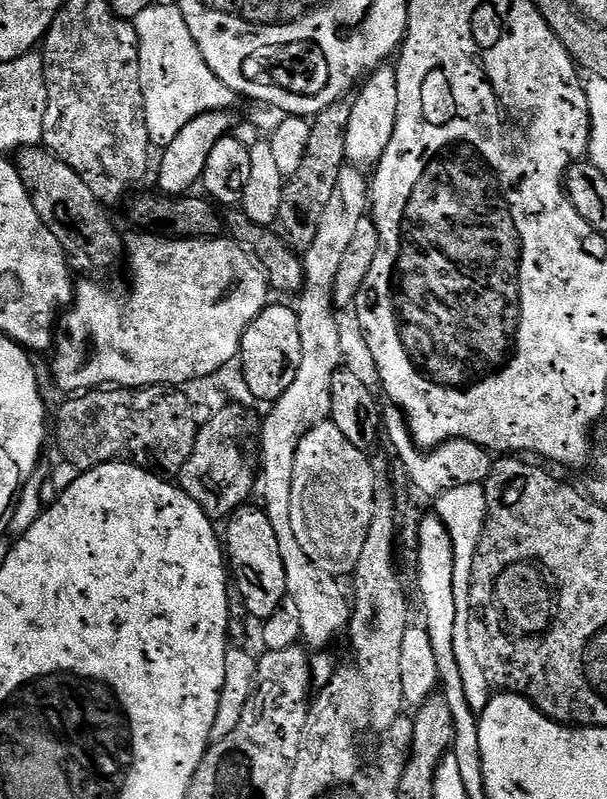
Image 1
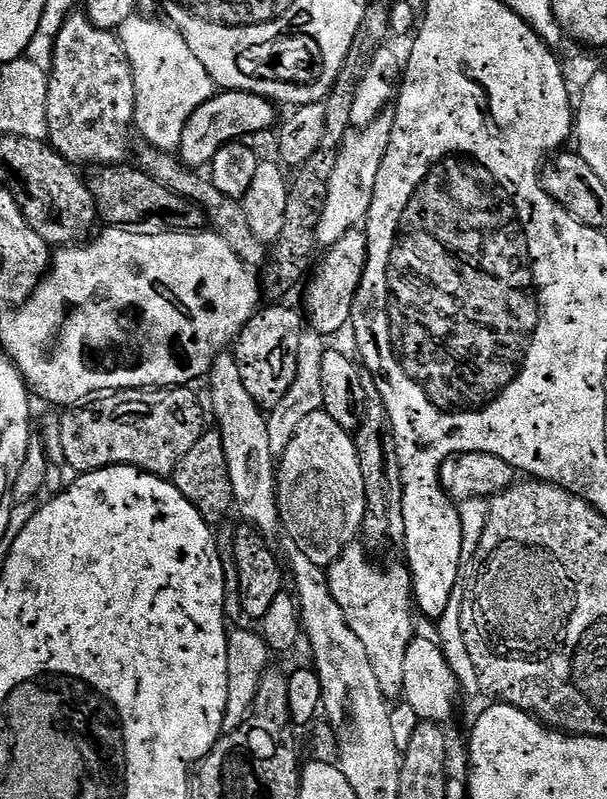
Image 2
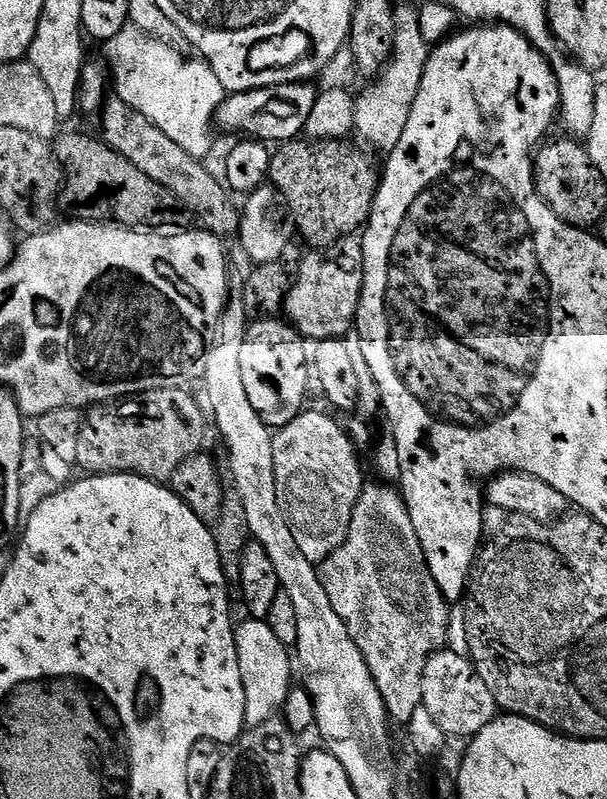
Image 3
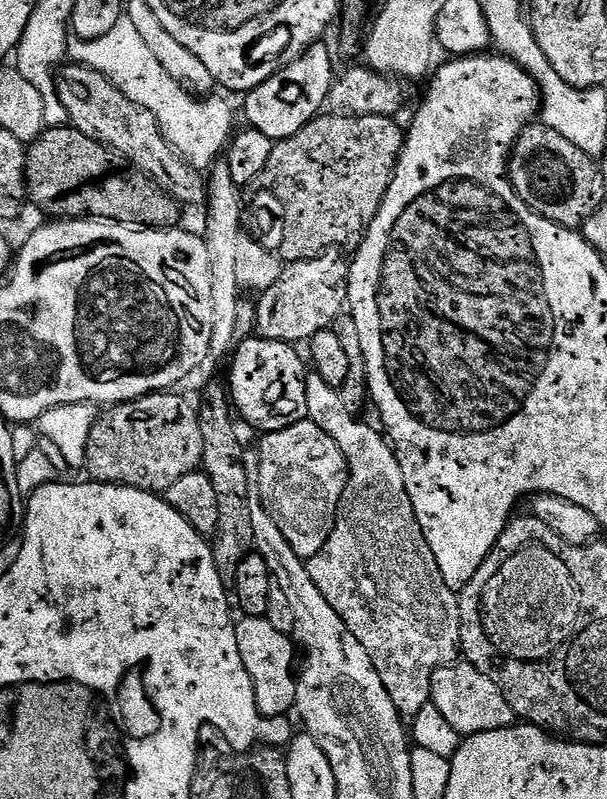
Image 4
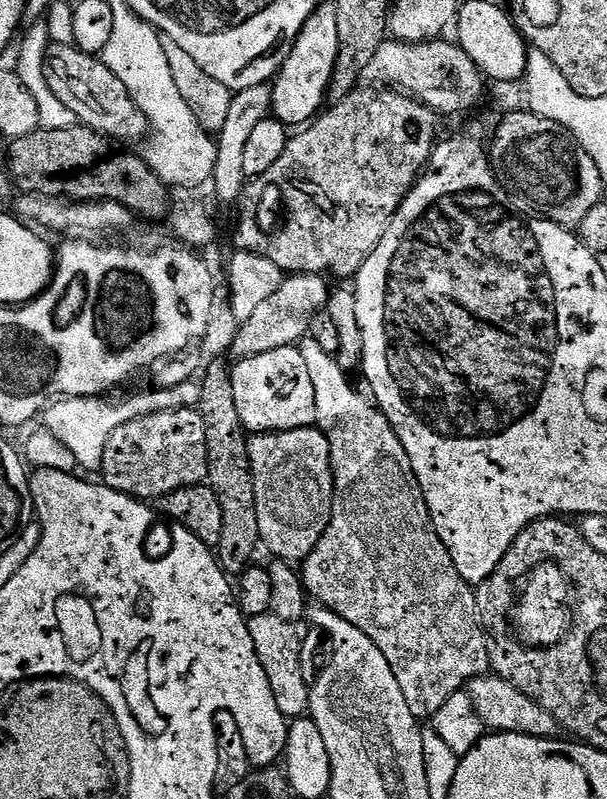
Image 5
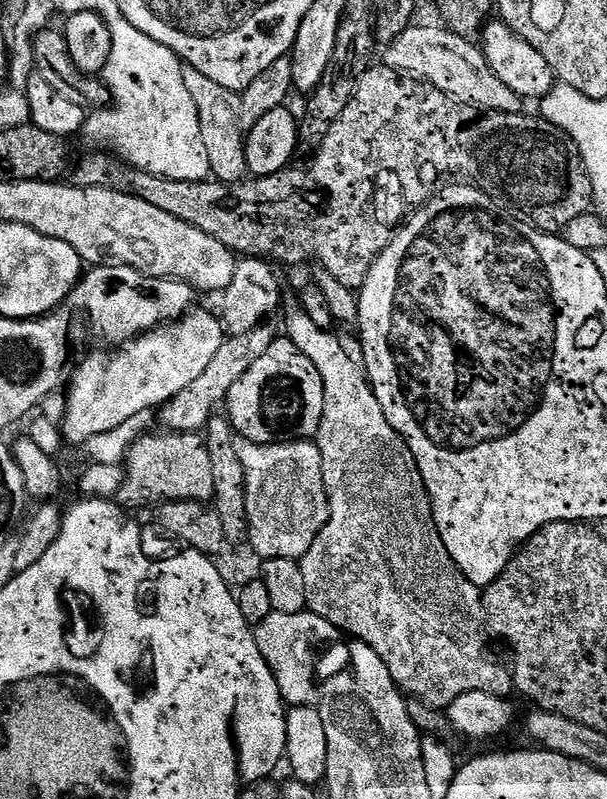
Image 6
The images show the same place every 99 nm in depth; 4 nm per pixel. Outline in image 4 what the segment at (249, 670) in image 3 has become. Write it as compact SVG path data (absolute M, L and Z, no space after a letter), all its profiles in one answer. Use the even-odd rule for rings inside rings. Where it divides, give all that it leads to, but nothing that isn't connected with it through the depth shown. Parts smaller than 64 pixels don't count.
M248 616L244 618L244 621L241 619L238 624L238 640L240 642L240 649L242 650L242 658L244 659L244 665L246 666L248 673L252 676L252 681L256 686L256 701L260 706L260 711L263 713L265 717L268 718L284 718L287 717L289 714L288 711L291 713L293 709L296 707L296 690L298 687L298 660L296 664L296 652L298 656L298 648L296 648L292 643L294 643L293 637L287 636L285 632L279 632L276 629L275 623L271 619L262 617L262 616Z

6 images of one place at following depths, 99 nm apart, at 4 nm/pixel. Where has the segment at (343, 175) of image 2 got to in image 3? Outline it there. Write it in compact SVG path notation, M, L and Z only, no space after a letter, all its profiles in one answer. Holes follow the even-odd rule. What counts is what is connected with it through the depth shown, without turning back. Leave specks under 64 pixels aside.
M404 4L395 9L396 33L392 56L384 71L375 77L374 82L361 96L355 97L354 122L355 135L360 135L372 148L377 148L381 154L391 152L398 142L402 142L402 134L406 130L406 122L410 119L410 110L414 110L414 98L418 98L418 90L422 82L422 74L426 70L426 62L430 45L423 38L419 29L420 13L414 7Z

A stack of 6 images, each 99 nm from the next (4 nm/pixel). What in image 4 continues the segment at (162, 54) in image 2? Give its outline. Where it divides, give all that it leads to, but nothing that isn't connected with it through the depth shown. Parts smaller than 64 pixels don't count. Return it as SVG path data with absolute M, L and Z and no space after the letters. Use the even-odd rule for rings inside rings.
M120 19L118 26L114 26L110 34L97 40L89 40L83 47L83 63L103 72L106 79L114 82L114 86L118 86L118 90L122 90L122 94L130 98L130 102L138 102L138 106L150 110L150 114L154 114L160 124L164 137L193 168L208 170L217 163L219 156L216 155L222 150L225 151L233 135L232 108L226 101L197 98L179 80L172 78L162 66L162 62L154 58L154 50L146 46L145 39L138 32L138 26L134 26L130 19Z

